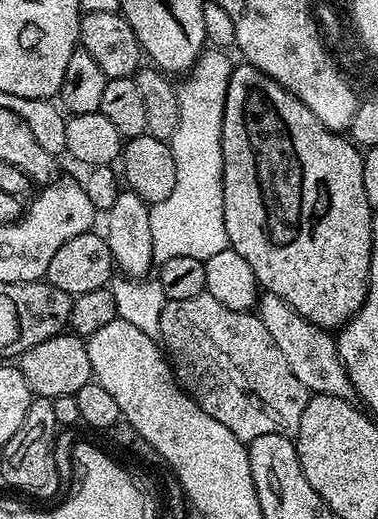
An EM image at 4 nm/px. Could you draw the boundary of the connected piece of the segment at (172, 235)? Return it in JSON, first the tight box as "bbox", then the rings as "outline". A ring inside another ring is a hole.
{"bbox":[149,47,234,263],"outline":[[[215,47],[205,48],[196,64],[179,82],[178,95],[178,131],[174,131],[171,139],[172,154],[176,164],[176,182],[174,191],[149,211],[150,228],[153,236],[153,259],[159,263],[166,259],[178,259],[178,255],[190,255],[190,259],[206,262],[210,255],[218,255],[218,251],[229,248],[224,222],[224,200],[222,199],[222,115],[226,107],[226,87],[230,83],[230,75],[234,61],[228,58],[227,52]]]}

